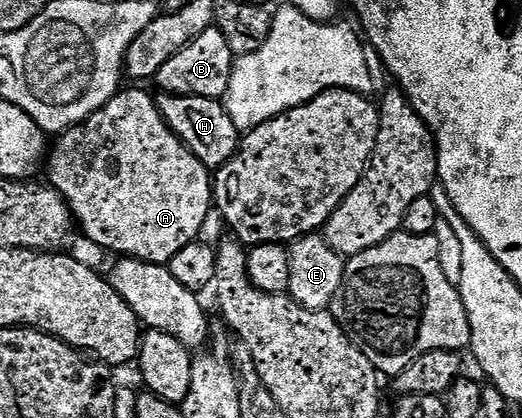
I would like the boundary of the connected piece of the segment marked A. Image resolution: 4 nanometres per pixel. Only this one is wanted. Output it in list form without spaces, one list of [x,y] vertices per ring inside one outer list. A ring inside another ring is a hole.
[[[141,87],[129,88],[133,89],[122,88],[99,111],[92,113],[87,120],[80,121],[78,125],[73,125],[65,130],[54,140],[57,141],[54,145],[52,142],[51,148],[47,153],[47,173],[49,169],[47,181],[48,184],[59,191],[59,195],[63,195],[63,199],[69,204],[69,209],[73,213],[73,220],[79,226],[80,232],[84,237],[99,243],[99,247],[103,247],[110,254],[117,253],[113,255],[134,257],[137,261],[149,261],[152,265],[168,266],[169,260],[179,251],[183,251],[183,247],[187,247],[202,236],[201,228],[204,227],[205,220],[209,217],[209,209],[211,213],[215,205],[213,181],[211,180],[210,170],[206,169],[204,163],[169,130],[167,123],[157,109],[154,94],[152,92],[150,94],[144,93],[141,90],[144,88]]]

